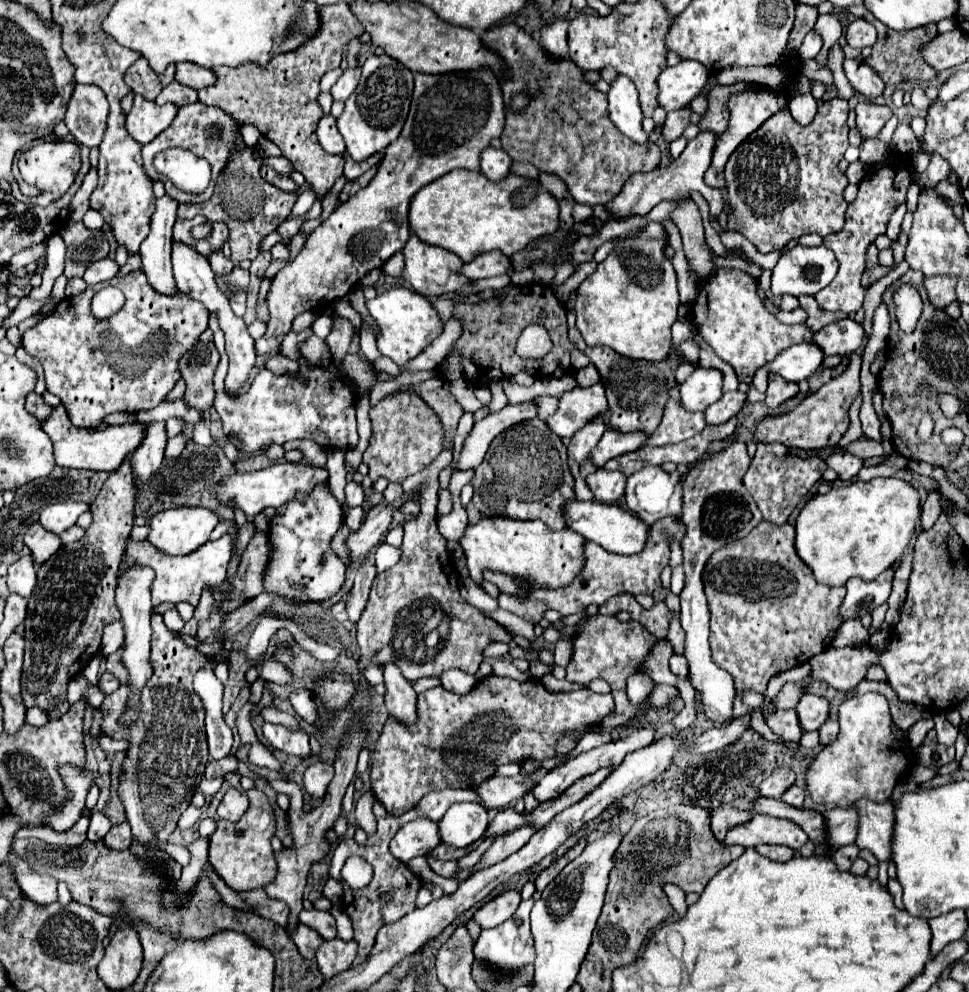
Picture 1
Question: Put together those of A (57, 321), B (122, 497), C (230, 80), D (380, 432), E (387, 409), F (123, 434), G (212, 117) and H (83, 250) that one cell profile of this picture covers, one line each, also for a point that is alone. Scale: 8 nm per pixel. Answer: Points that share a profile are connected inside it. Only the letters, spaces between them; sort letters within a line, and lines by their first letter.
A
B
C
D E
F
G
H

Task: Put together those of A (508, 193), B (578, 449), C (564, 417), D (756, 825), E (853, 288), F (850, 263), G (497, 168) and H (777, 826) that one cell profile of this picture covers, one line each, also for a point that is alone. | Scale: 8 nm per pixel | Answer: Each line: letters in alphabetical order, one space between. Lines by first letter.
A
B
C
D H
E F
G

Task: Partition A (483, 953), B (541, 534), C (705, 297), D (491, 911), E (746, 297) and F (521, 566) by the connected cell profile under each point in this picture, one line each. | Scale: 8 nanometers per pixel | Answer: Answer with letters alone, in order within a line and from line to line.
A
B F
C E
D

